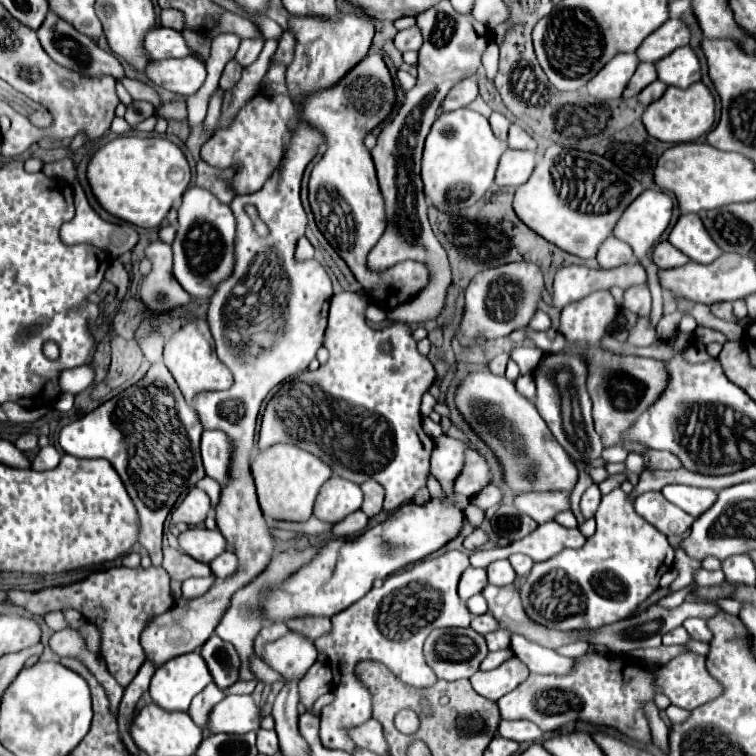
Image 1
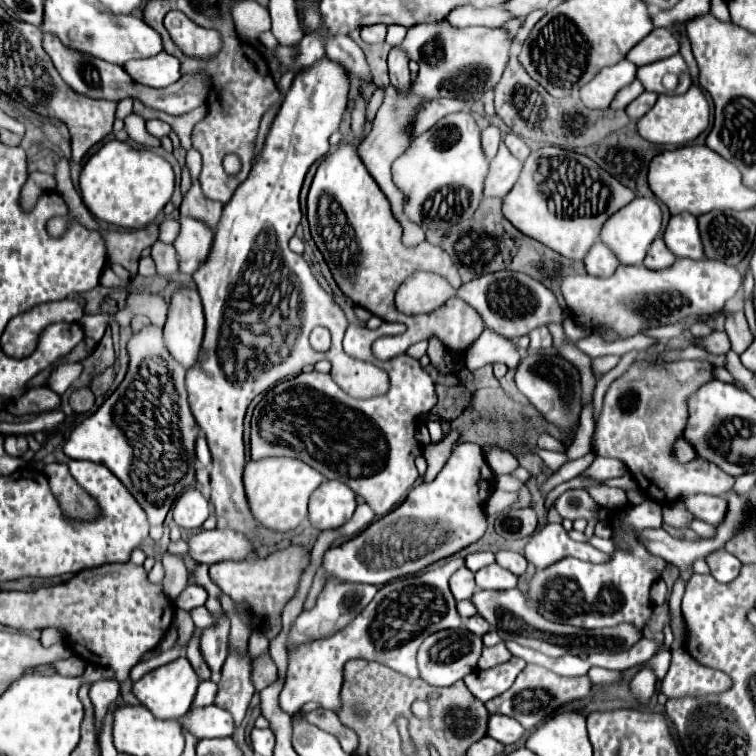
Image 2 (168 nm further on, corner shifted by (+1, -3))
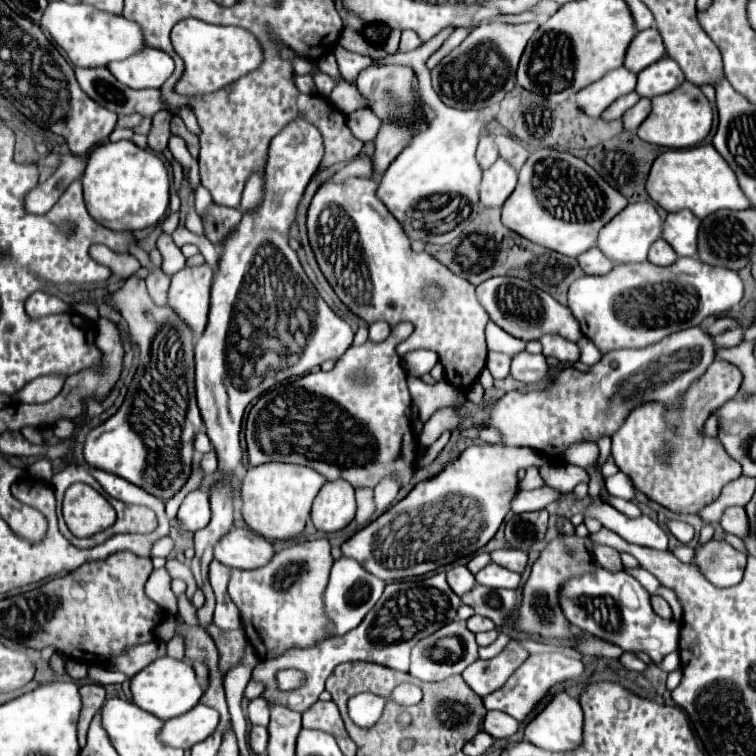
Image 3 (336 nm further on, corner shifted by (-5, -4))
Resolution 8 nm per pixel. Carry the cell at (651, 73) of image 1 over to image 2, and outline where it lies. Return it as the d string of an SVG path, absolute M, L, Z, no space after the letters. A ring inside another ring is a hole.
M633 81L631 85L627 85L625 89L621 89L621 93L617 93L617 97L611 101L611 109L625 109L635 97L639 97L643 93L643 85L639 81Z

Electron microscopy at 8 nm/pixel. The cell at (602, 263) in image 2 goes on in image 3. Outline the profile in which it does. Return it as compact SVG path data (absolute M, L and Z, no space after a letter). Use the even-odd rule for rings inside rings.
M591 248L585 254L581 254L577 258L577 262L583 266L585 274L595 274L595 276L603 276L609 274L611 268L615 266L599 248Z

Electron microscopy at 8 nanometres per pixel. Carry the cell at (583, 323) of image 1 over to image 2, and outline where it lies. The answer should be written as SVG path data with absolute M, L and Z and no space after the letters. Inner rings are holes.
M679 361L669 365L667 369L639 369L631 367L625 375L621 375L615 383L611 383L609 391L605 393L605 403L601 417L595 429L595 451L601 457L615 457L627 465L635 483L643 493L649 493L653 501L677 501L687 495L723 495L725 491L733 489L735 479L729 477L725 471L717 469L717 465L709 467L709 461L695 457L689 463L679 463L673 457L673 445L681 437L687 425L687 399L695 393L701 385L713 381L713 367L709 361Z

